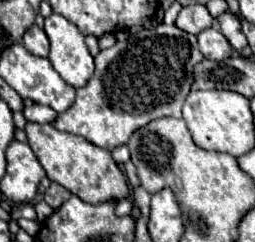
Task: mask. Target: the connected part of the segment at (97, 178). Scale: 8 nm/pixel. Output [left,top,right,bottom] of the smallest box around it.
[25,124,129,204]

